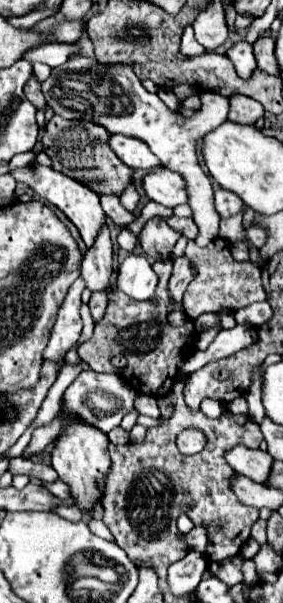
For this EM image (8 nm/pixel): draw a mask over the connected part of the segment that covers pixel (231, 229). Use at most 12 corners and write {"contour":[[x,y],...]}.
{"contour":[[247,206],[228,219],[221,219],[219,237],[231,243],[241,241],[245,238],[242,224]]}

